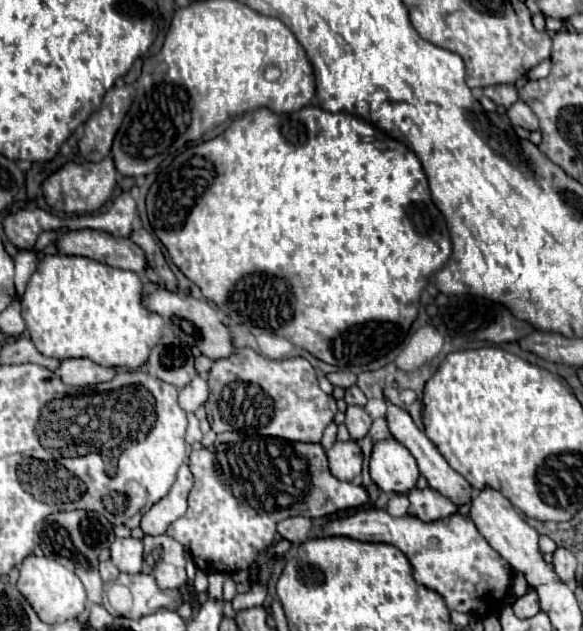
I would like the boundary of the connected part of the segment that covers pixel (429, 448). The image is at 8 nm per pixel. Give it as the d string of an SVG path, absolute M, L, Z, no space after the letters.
M388 403L386 421L388 421L388 427L390 427L392 437L398 439L402 445L406 445L406 449L414 455L414 459L416 459L416 463L418 463L418 469L420 469L420 475L426 477L428 485L430 485L434 491L438 491L440 495L446 495L446 497L448 497L452 503L456 503L458 507L472 503L472 499L474 499L474 493L472 493L472 491L474 491L474 489L470 487L470 483L446 463L446 459L444 459L442 453L436 449L436 445L414 425L412 417L410 417L404 409L400 409L400 407Z

